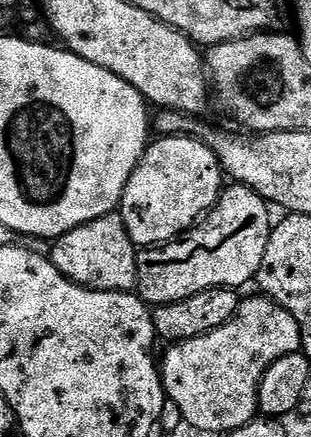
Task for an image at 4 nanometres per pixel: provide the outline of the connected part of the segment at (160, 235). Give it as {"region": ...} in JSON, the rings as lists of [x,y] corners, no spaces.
{"region":[[[162,136],[149,143],[134,174],[130,174],[130,182],[126,182],[126,190],[120,199],[118,215],[122,218],[130,238],[136,243],[137,249],[168,244],[177,236],[183,236],[189,228],[195,228],[208,215],[220,201],[220,193],[225,184],[226,177],[214,150],[206,147],[201,140],[194,136]]]}

